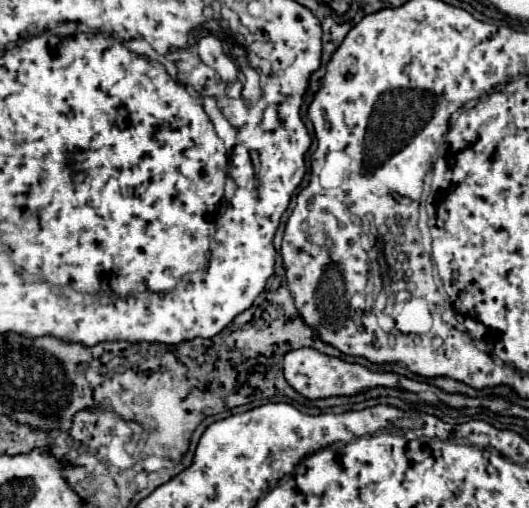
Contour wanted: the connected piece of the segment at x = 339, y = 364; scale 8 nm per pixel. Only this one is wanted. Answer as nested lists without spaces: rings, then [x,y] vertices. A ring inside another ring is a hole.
[[[300,348],[292,350],[284,356],[284,378],[288,384],[302,394],[308,400],[318,398],[332,398],[332,396],[356,396],[360,392],[366,392],[370,388],[398,388],[398,376],[396,374],[384,374],[384,372],[370,372],[368,368],[360,364],[348,364],[338,358],[330,358],[326,354],[320,354],[312,348]]]

